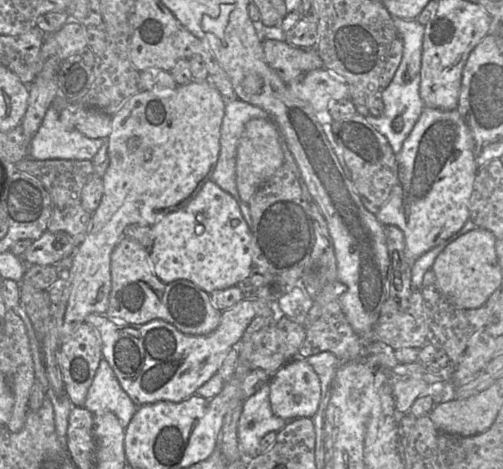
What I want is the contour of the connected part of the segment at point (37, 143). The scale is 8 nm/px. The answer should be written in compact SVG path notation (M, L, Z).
M59 91L33 136L29 158L34 160L92 160L108 138L90 139L77 130L66 130L60 121L60 112L70 102Z

